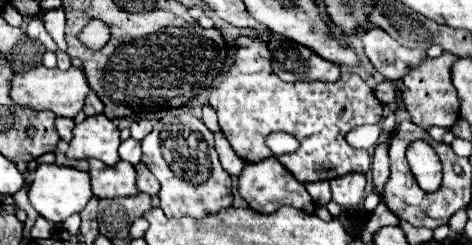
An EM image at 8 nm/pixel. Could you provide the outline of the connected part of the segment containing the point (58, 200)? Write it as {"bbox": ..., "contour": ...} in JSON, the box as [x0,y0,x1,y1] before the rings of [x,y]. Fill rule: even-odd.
{"bbox":[29,164,93,224],"contour":[[[41,164],[35,170],[35,180],[29,186],[31,206],[53,224],[63,222],[71,214],[79,214],[91,198],[93,198],[93,192],[89,184],[89,174],[67,166],[57,166],[57,164]]]}

